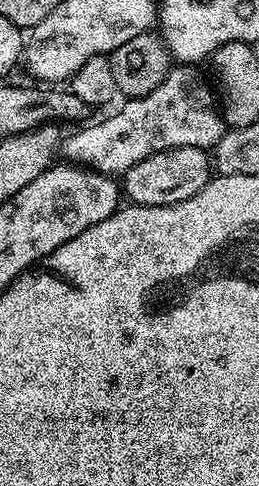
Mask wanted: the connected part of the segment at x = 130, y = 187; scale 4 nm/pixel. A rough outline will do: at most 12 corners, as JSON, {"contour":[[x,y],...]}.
{"contour":[[167,148],[130,166],[133,205],[177,204],[214,172],[202,148]]}

